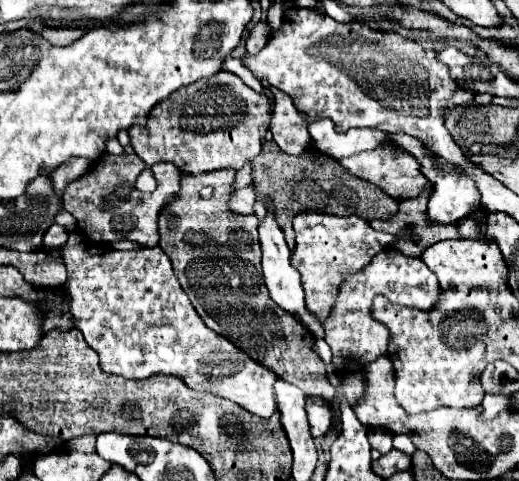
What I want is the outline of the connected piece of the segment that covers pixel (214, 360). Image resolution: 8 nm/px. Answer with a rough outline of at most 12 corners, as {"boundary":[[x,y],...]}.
{"boundary":[[62,248],[104,372],[274,414],[268,372],[204,326],[162,248]]}

